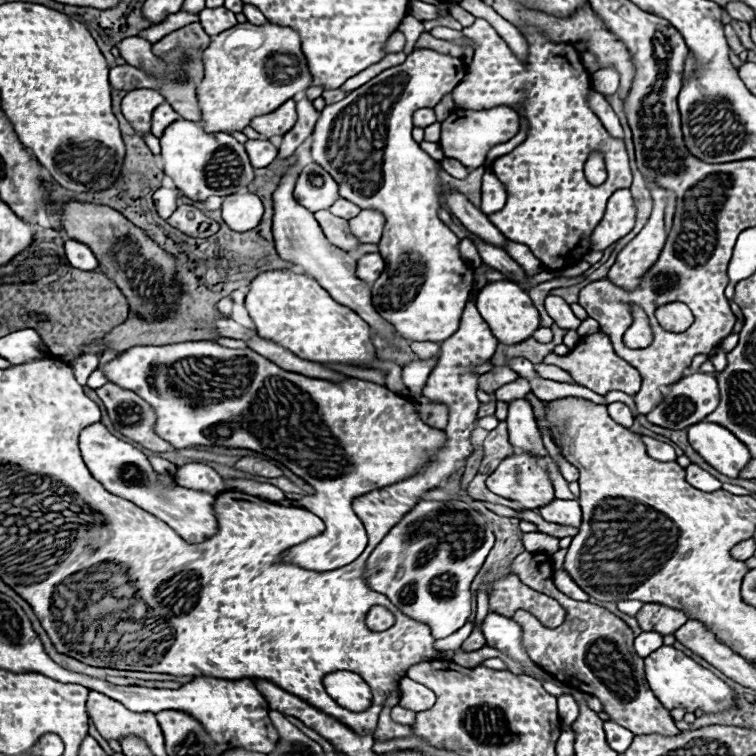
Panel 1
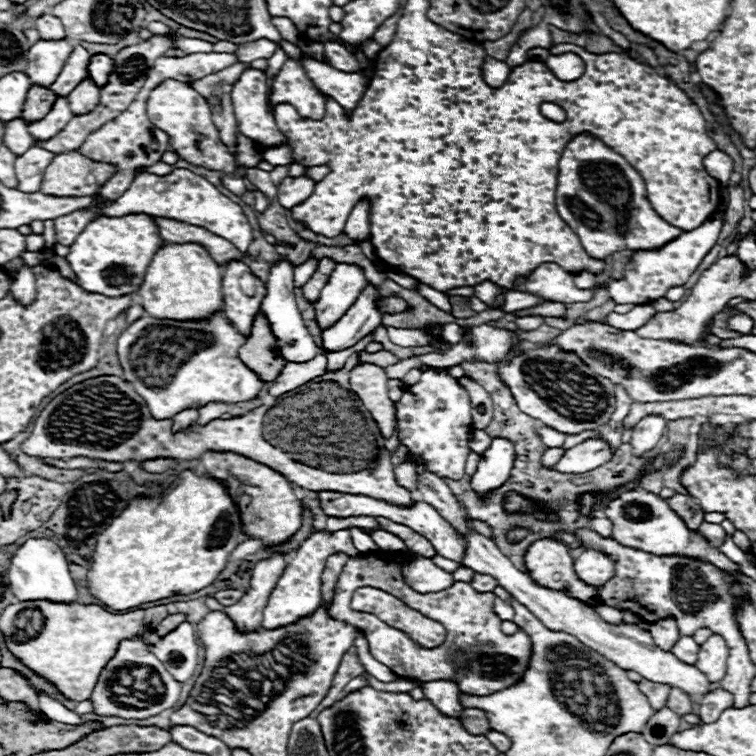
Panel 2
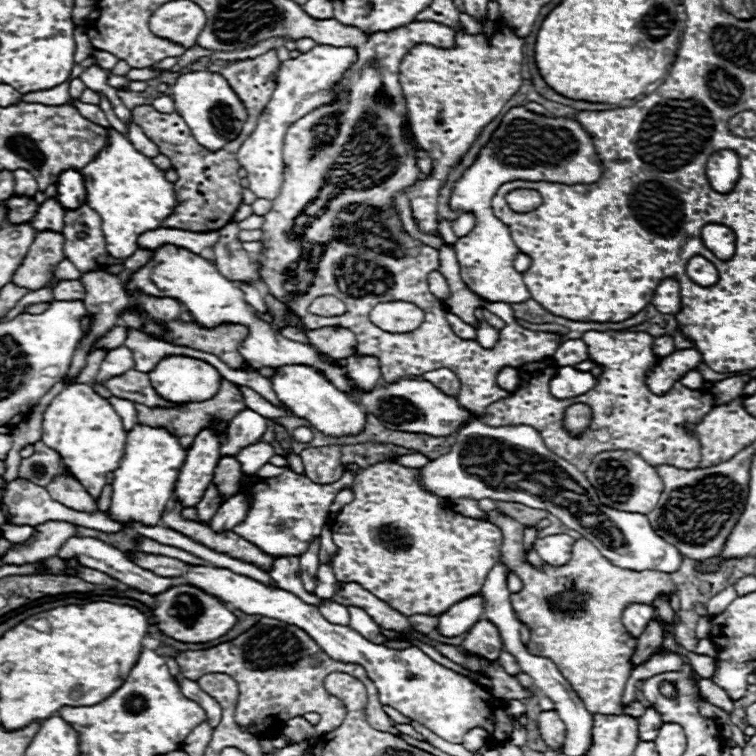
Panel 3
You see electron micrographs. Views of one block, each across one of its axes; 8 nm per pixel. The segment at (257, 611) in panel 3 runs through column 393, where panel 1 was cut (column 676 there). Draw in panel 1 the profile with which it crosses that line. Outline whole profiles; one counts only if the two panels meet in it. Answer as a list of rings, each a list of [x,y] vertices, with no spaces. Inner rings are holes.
[[[660,646],[646,660],[646,680],[658,700],[668,708],[686,708],[686,712],[696,712],[698,708],[704,712],[720,712],[722,708],[730,708],[734,704],[734,690],[714,676],[710,670],[688,658],[684,652],[674,646]]]

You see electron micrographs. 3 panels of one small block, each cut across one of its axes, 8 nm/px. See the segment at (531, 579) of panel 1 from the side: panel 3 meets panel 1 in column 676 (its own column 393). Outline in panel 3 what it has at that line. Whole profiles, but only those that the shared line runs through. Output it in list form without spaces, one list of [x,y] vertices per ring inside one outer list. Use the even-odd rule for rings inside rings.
[[[260,618],[256,626],[252,626],[238,638],[218,644],[214,648],[180,652],[176,656],[176,662],[180,666],[180,674],[188,680],[198,680],[208,672],[228,674],[236,680],[240,688],[240,698],[236,706],[236,722],[240,728],[252,728],[252,724],[256,724],[256,728],[262,730],[262,734],[276,736],[286,726],[286,720],[294,716],[302,716],[306,712],[320,714],[318,734],[326,734],[338,728],[346,716],[346,708],[336,696],[326,692],[324,678],[330,672],[346,672],[362,680],[362,684],[366,686],[368,724],[384,732],[400,734],[396,728],[390,726],[390,718],[382,710],[382,704],[378,702],[378,692],[372,680],[366,676],[364,668],[360,668],[358,664],[342,664],[332,660],[326,652],[322,652],[322,648],[306,632],[274,618]]]

